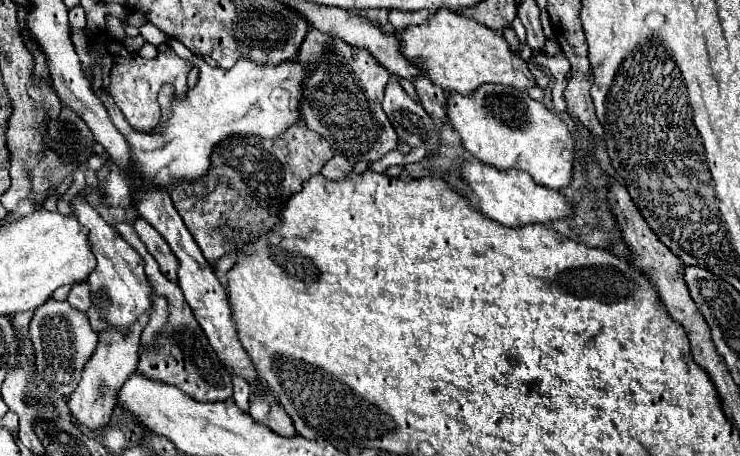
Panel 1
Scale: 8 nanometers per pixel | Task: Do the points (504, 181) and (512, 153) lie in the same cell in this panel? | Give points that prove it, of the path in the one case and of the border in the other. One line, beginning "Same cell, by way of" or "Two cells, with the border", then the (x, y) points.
Two cells, with the border (468, 156), (474, 157), (480, 162), (501, 171), (509, 169), (526, 171), (542, 186), (561, 191)

